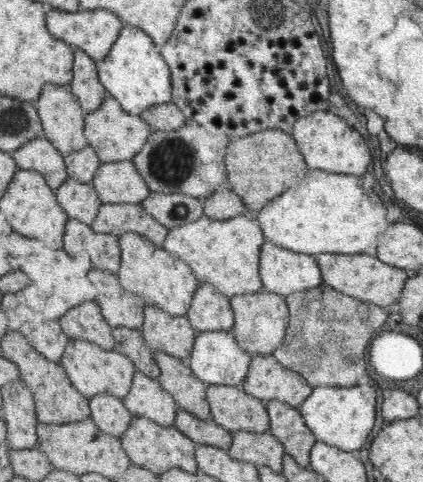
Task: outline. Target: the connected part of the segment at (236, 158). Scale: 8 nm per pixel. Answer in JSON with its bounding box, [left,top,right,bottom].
[224,129,307,215]

